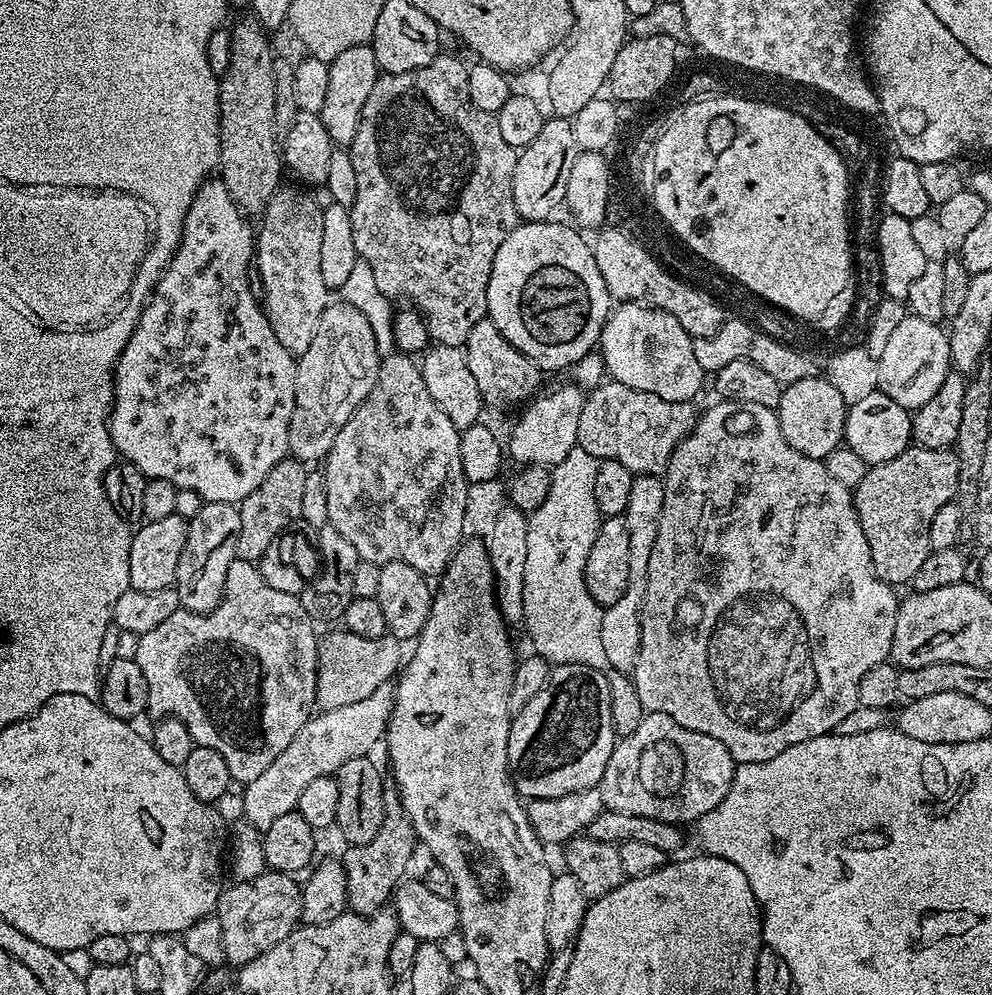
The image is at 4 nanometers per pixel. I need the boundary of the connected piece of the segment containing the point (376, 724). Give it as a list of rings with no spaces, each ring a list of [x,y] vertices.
[[[391,683],[378,686],[370,698],[362,698],[362,702],[350,702],[350,706],[338,706],[329,712],[321,711],[304,723],[302,730],[294,734],[294,742],[254,778],[254,782],[243,785],[244,816],[247,823],[252,824],[262,834],[282,814],[296,811],[296,803],[303,788],[314,778],[322,778],[335,774],[350,758],[367,756],[376,743],[383,741],[388,729],[388,719],[392,713]]]

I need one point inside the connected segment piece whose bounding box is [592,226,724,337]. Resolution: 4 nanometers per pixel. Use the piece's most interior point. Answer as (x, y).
(631, 274)

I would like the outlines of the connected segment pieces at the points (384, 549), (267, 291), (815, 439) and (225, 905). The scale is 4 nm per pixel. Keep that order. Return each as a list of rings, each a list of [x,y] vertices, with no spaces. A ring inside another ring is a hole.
[[[408,354],[385,355],[380,362],[378,382],[370,390],[369,396],[354,410],[349,421],[342,426],[337,437],[334,438],[333,445],[330,446],[327,456],[322,460],[328,524],[334,530],[338,530],[338,534],[342,534],[342,538],[346,538],[346,542],[350,542],[350,546],[354,546],[354,550],[359,554],[360,559],[378,565],[394,562],[395,560],[406,562],[410,566],[414,566],[414,570],[418,570],[426,578],[436,578],[443,573],[444,568],[460,546],[464,536],[462,516],[465,513],[466,496],[470,482],[466,479],[462,470],[460,434],[461,429],[456,428],[454,422],[450,422],[450,418],[446,418],[446,414],[442,414],[438,402],[434,402],[434,398],[430,398],[430,390],[426,390],[426,382],[420,373],[419,363]]]
[[[277,188],[266,210],[259,217],[260,232],[258,228],[254,236],[254,272],[260,275],[260,284],[264,287],[262,307],[270,322],[270,330],[274,330],[278,343],[285,350],[290,350],[292,356],[299,358],[306,354],[314,338],[314,330],[318,330],[318,318],[330,303],[330,290],[326,282],[322,282],[322,211],[307,191],[296,188]]]
[[[819,375],[802,378],[802,382],[787,385],[780,393],[780,407],[775,409],[782,434],[798,454],[806,454],[815,460],[823,460],[830,450],[841,447],[844,423],[848,417],[848,404],[839,387],[828,378]]]
[[[266,870],[258,878],[232,882],[221,891],[214,914],[222,926],[224,958],[229,965],[249,964],[258,954],[266,954],[270,946],[278,946],[301,923],[301,885],[296,880],[287,872]]]

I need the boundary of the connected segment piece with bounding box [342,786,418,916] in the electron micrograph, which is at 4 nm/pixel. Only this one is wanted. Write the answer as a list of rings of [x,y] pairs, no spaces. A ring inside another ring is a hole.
[[[395,787],[384,789],[384,821],[382,830],[365,844],[345,847],[342,863],[346,872],[346,898],[348,908],[359,916],[372,916],[393,899],[397,885],[405,879],[404,871],[408,868],[408,859],[412,851],[418,848],[416,831],[412,828],[410,818],[405,814],[400,801],[400,794]]]

